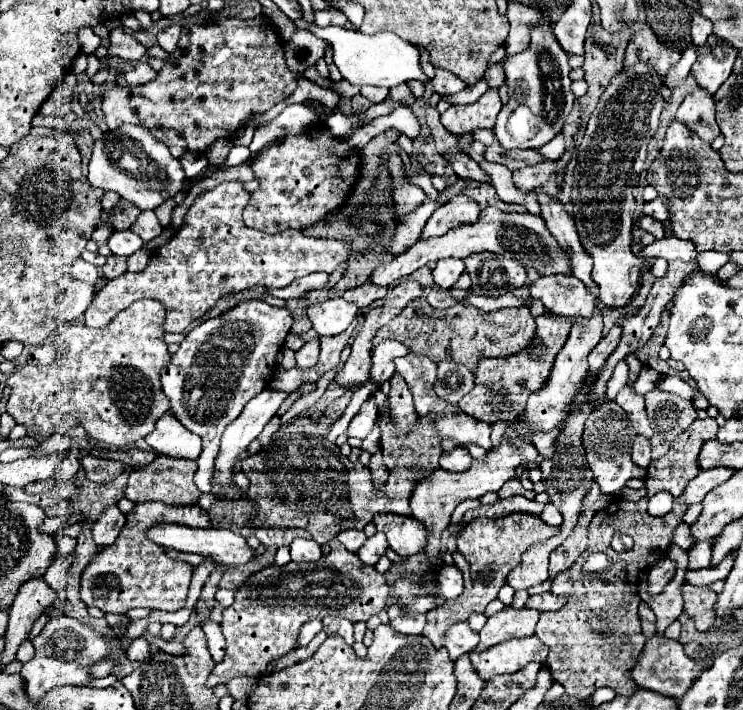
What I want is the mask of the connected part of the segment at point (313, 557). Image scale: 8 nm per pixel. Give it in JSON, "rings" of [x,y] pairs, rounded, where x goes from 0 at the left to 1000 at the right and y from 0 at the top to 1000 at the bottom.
{"rings":[[[398,758],[390,766],[390,780],[396,792],[425,792],[433,783],[431,766],[425,766],[420,758]]]}

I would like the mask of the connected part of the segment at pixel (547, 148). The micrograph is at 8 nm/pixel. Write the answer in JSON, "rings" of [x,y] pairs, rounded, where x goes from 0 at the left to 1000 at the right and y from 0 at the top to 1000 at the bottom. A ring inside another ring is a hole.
{"rings":[[[754,186],[746,197],[740,197],[740,200],[732,203],[732,206],[727,206],[724,214],[727,214],[729,220],[735,220],[735,223],[743,223],[743,225],[754,223],[754,220],[759,217],[759,189]]]}

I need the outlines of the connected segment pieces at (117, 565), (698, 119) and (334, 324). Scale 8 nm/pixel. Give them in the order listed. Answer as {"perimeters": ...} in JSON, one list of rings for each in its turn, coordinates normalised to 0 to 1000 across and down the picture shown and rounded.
{"perimeters":[[[[191,707],[183,710],[183,715],[170,727],[170,741],[164,744],[159,761],[151,769],[137,772],[116,797],[116,803],[110,806],[110,828],[108,828],[108,839],[110,848],[116,854],[132,854],[137,862],[151,862],[151,865],[167,865],[175,856],[213,856],[213,859],[223,859],[223,862],[234,862],[240,856],[248,854],[250,845],[250,834],[256,825],[256,811],[258,811],[258,797],[242,789],[231,789],[221,780],[218,769],[205,766],[194,749],[207,741],[210,735],[242,735],[248,741],[258,741],[258,744],[277,744],[283,741],[283,730],[266,715],[266,713],[226,713],[226,710],[215,710],[215,707]]],[[[945,124],[929,130],[910,158],[910,169],[926,177],[929,186],[937,186],[948,200],[961,200],[969,189],[961,169],[961,141]]],[[[447,420],[415,434],[415,448],[431,473],[460,470],[479,448],[482,434],[463,420]]]]}

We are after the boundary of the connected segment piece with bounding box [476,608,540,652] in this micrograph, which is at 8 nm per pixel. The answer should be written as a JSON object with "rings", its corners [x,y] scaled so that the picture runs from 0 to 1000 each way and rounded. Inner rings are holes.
{"rings":[[[678,856],[668,862],[665,868],[657,870],[651,885],[646,887],[646,907],[641,910],[641,918],[651,918],[654,913],[673,907],[686,899],[703,899],[703,896],[716,896],[724,879],[727,862],[719,859],[692,859],[692,856]]]}

